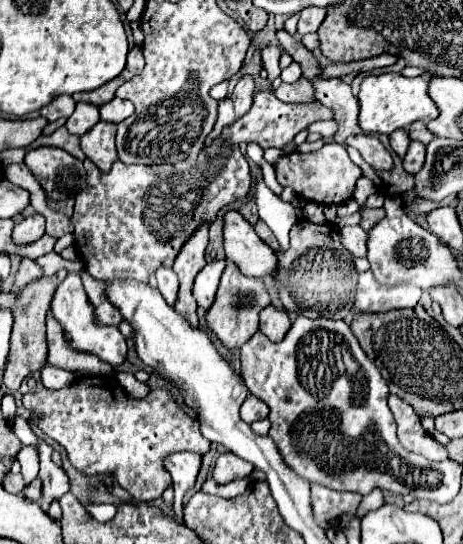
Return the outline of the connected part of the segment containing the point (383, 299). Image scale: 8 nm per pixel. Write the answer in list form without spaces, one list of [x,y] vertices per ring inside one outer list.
[[[365,271],[359,275],[353,311],[355,313],[385,313],[391,309],[415,307],[419,297],[421,297],[421,289],[413,285],[383,287],[383,285],[377,285],[371,271]]]

